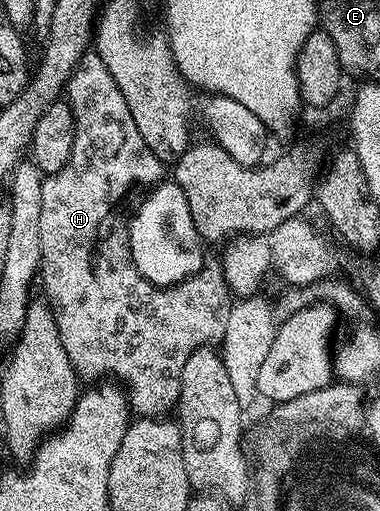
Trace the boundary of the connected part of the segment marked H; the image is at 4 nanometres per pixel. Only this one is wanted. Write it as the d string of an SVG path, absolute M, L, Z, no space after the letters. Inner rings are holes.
M94 51L85 53L84 58L74 67L74 71L70 75L66 86L66 100L68 105L74 111L76 116L76 130L74 131L74 151L70 151L70 163L66 163L66 167L62 167L62 171L57 173L47 174L42 183L42 259L40 260L40 272L38 274L39 280L44 280L44 293L43 296L46 298L46 303L51 307L52 314L54 315L54 323L58 327L58 335L62 339L62 347L66 347L66 355L70 355L70 363L74 367L77 378L84 383L96 383L101 379L115 379L123 388L126 390L128 395L128 403L133 414L139 415L140 417L164 417L165 415L177 408L180 399L180 380L182 379L182 367L186 367L186 359L190 359L190 355L194 355L194 351L205 347L216 347L221 344L226 335L226 322L230 320L230 311L234 304L234 294L229 289L226 279L224 278L224 270L220 268L219 264L216 263L205 263L196 274L192 277L186 278L184 281L178 282L176 285L153 285L146 278L144 278L139 271L136 269L135 264L132 262L131 247L128 245L128 226L126 224L126 213L124 215L124 205L120 200L127 195L132 189L132 184L137 181L140 185L146 185L145 187L151 186L153 183L159 183L165 180L166 169L165 162L158 159L158 155L154 155L154 151L150 151L150 147L146 147L146 139L142 139L142 134L138 131L138 126L134 124L134 115L130 115L130 107L126 107L126 99L122 99L122 91L118 91L118 83L114 83L114 75L110 75L110 71L106 71L106 63L102 63L102 59Z

